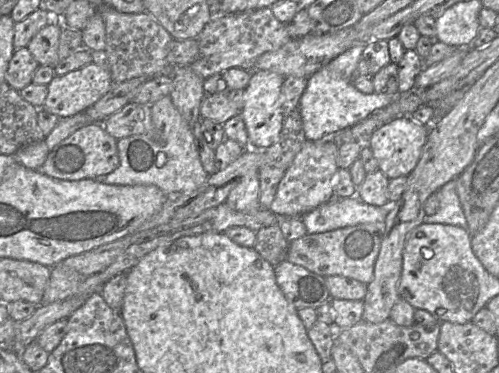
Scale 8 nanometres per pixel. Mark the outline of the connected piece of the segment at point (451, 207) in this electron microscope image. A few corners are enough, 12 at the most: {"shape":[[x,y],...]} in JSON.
{"shape":[[456,179],[436,194],[440,203],[423,223],[449,224],[467,229],[456,192]]}

